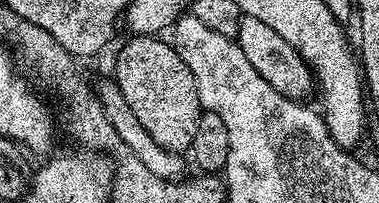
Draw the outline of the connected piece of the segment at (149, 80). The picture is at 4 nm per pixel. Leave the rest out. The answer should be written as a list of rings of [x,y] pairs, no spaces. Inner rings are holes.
[[[136,34],[128,38],[130,40],[117,52],[115,79],[123,98],[127,98],[127,106],[131,106],[131,114],[139,118],[143,130],[147,130],[147,134],[151,134],[151,138],[155,138],[159,146],[163,146],[169,152],[188,153],[193,146],[195,126],[199,126],[199,118],[203,111],[199,102],[199,90],[195,86],[195,74],[191,74],[187,62],[179,58],[179,54],[173,49],[168,39],[160,35],[139,36]]]

